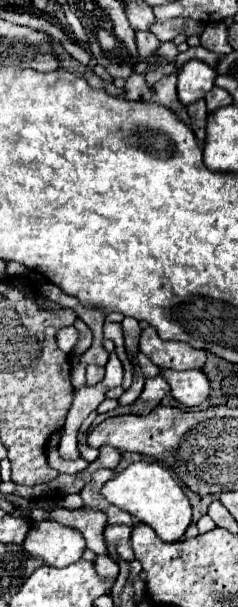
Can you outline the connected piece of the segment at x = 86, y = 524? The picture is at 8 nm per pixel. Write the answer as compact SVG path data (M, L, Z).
M36 502L30 508L30 518L34 522L42 522L42 520L56 520L64 526L72 526L76 530L80 530L86 538L86 544L92 552L96 554L106 554L110 556L106 542L104 542L104 526L106 526L106 516L100 510L94 508L80 508L80 510L68 510L68 508L52 508L46 510L48 502Z

